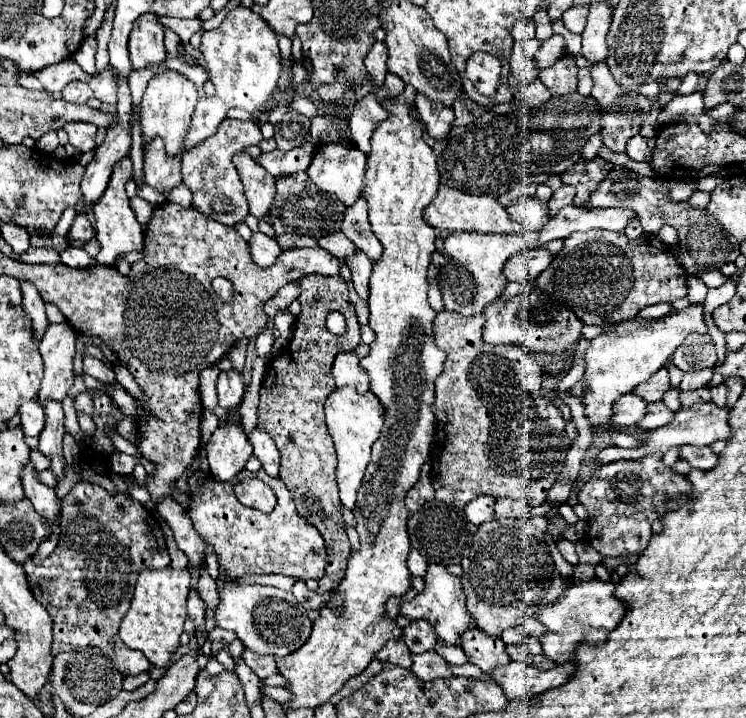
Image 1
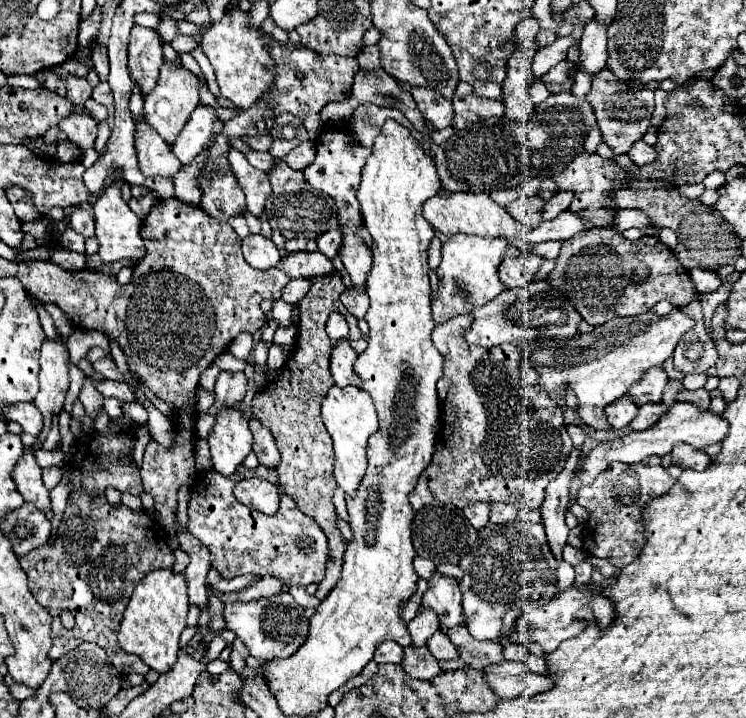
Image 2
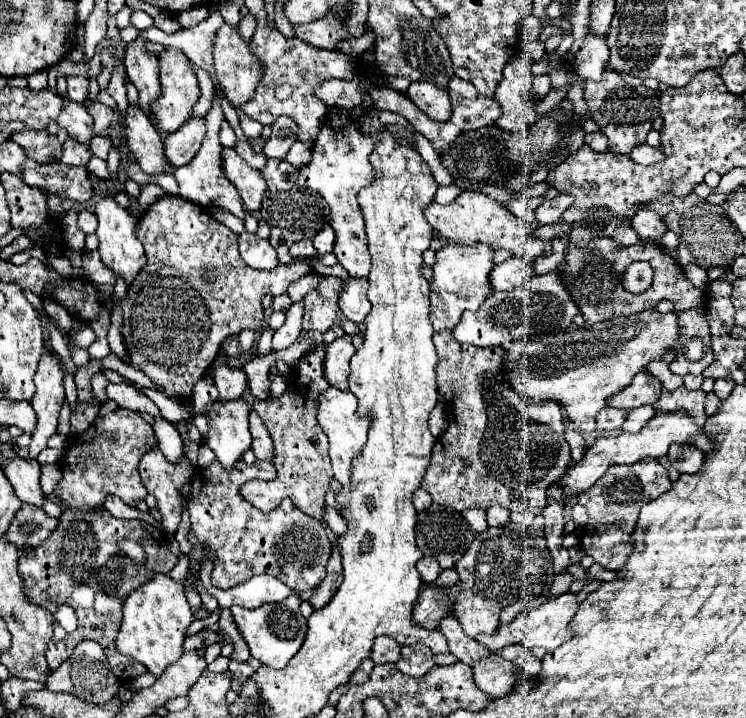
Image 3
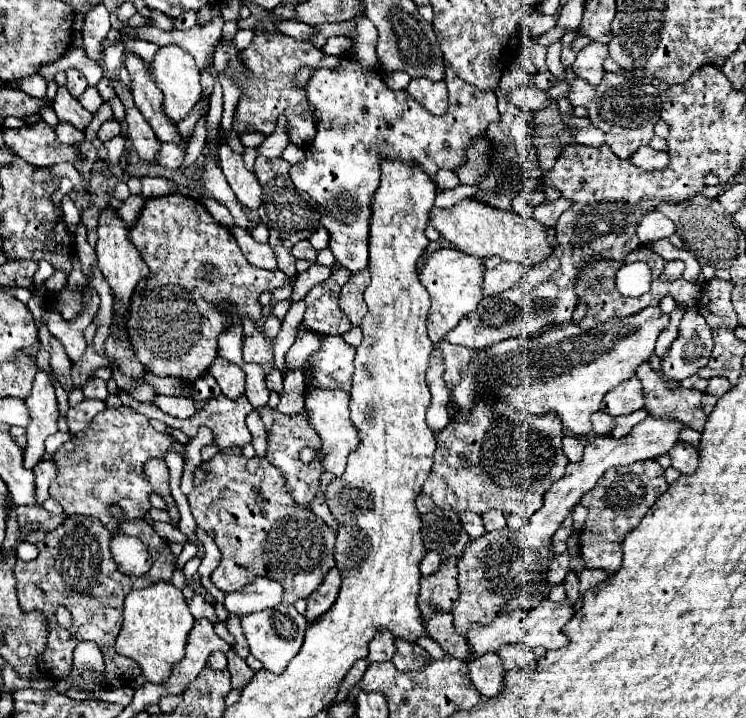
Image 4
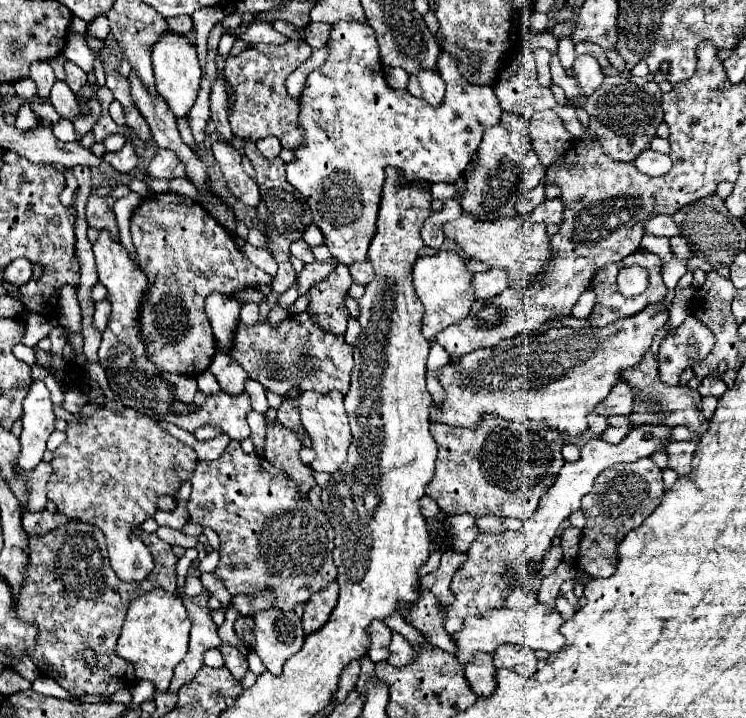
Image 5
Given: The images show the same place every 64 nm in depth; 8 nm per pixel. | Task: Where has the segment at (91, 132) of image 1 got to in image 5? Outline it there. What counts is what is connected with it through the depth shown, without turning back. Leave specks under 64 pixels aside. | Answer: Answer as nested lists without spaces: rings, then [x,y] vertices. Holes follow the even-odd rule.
[[[56,80],[56,82],[54,82],[52,92],[50,92],[50,102],[52,102],[52,106],[56,108],[56,112],[58,112],[62,118],[74,120],[76,116],[82,116],[74,92],[72,92],[62,80]]]

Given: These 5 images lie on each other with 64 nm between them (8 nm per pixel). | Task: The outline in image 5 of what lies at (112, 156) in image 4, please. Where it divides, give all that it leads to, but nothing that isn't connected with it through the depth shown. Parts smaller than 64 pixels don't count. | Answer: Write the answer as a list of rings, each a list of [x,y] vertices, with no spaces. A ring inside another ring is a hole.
[[[113,134],[108,136],[104,141],[107,152],[117,152],[126,143],[126,138],[121,134]]]

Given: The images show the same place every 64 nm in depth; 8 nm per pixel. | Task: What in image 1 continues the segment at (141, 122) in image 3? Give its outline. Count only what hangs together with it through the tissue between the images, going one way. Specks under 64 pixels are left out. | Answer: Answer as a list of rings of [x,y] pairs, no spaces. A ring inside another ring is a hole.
[[[154,138],[146,144],[144,152],[144,180],[158,192],[170,192],[182,182],[180,174],[180,156],[170,156],[164,150],[160,138]]]

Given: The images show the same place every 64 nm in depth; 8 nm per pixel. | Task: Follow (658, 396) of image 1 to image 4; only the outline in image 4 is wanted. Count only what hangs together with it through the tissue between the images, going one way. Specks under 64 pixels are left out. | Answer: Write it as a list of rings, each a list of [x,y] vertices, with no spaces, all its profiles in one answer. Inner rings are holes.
[[[626,380],[622,384],[618,384],[616,388],[612,388],[602,404],[600,410],[610,414],[610,416],[620,416],[620,414],[632,414],[636,410],[640,410],[644,406],[644,394],[640,388],[640,380]]]

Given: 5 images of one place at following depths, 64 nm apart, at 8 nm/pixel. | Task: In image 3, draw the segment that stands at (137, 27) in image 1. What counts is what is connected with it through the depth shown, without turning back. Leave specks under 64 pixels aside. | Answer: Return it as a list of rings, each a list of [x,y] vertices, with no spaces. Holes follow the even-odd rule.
[[[136,38],[126,44],[124,66],[130,82],[138,88],[138,108],[152,116],[152,104],[160,96],[158,84],[158,56],[146,50],[146,40]]]

